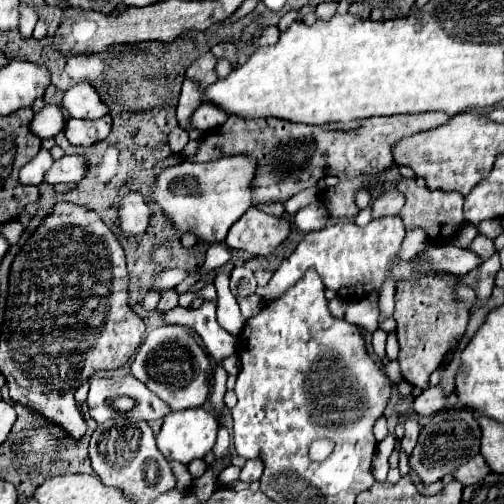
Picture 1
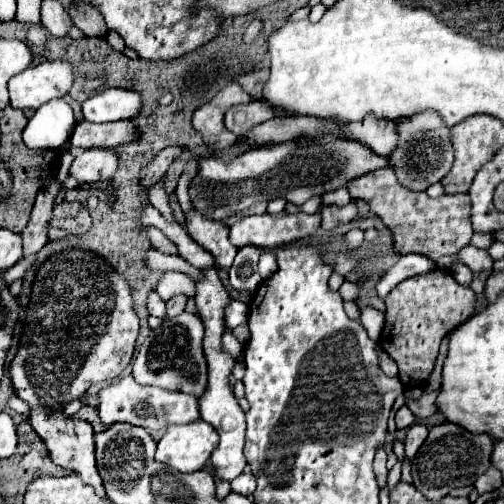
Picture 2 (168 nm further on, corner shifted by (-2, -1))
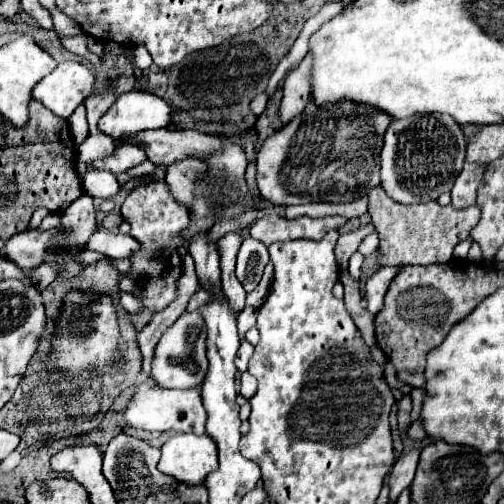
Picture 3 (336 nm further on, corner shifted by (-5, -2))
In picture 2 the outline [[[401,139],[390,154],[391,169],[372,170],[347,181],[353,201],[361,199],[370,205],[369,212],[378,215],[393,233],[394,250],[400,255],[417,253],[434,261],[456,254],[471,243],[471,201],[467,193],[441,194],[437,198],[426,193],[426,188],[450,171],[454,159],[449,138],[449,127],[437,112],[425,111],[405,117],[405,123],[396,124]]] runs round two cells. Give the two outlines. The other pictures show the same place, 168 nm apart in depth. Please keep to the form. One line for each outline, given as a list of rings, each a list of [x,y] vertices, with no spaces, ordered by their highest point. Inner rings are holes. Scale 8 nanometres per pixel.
[[[425,111],[405,117],[405,123],[396,124],[401,139],[398,147],[390,154],[391,170],[398,181],[412,190],[426,191],[428,186],[440,183],[440,179],[450,171],[454,159],[449,138],[449,127],[437,112]]]
[[[383,168],[372,170],[364,175],[358,175],[347,181],[345,188],[348,189],[353,201],[361,199],[370,205],[369,212],[378,215],[393,233],[394,250],[400,255],[417,253],[429,256],[434,261],[441,257],[456,254],[461,248],[471,243],[472,235],[475,233],[471,229],[471,201],[467,193],[441,194],[437,198],[431,197],[421,190],[412,190],[398,181],[398,176],[391,169]]]

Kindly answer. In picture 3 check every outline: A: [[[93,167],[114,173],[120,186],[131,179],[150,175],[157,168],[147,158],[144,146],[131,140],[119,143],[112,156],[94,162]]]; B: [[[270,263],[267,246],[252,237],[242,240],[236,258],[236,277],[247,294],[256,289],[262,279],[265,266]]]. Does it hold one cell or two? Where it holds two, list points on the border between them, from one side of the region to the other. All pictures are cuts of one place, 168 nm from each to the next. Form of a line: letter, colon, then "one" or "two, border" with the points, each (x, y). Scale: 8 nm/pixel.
A: two, border (148, 158), (135, 166), (115, 174)
B: one

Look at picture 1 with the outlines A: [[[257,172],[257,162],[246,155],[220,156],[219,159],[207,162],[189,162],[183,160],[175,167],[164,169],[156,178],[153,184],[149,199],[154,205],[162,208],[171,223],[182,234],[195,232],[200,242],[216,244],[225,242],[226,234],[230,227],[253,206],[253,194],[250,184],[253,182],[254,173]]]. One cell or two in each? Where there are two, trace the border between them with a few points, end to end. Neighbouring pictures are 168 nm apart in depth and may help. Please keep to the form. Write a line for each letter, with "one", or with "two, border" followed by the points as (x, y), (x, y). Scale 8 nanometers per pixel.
A: one

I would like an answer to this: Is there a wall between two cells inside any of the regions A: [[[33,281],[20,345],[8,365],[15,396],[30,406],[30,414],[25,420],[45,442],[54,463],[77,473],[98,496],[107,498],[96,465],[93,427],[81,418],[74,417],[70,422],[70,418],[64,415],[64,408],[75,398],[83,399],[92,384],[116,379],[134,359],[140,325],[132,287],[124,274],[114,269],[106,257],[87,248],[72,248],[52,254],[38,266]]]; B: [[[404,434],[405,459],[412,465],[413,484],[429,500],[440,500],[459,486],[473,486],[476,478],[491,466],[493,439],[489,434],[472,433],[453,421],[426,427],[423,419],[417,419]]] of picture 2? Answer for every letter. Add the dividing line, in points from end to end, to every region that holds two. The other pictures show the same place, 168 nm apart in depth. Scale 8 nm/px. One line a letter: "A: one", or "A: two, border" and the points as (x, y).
A: one
B: two, border (429, 427), (422, 443), (413, 456), (408, 459)

